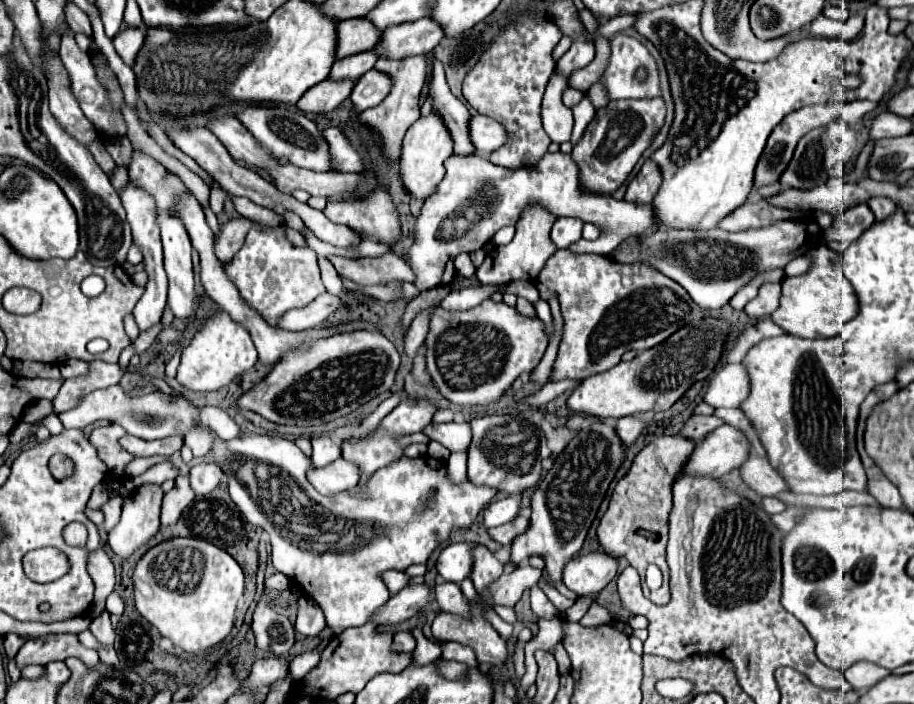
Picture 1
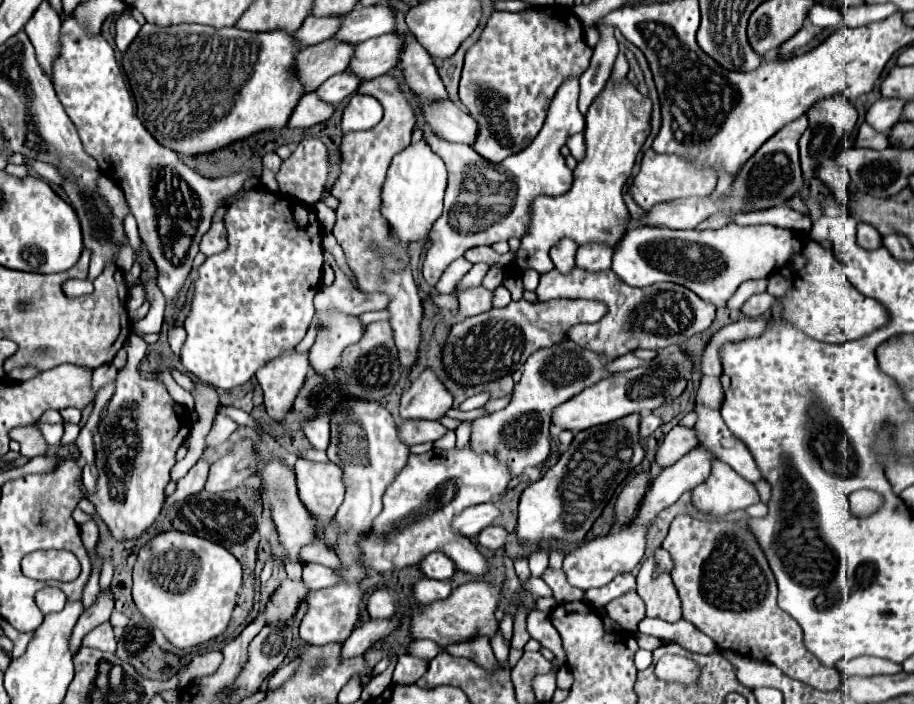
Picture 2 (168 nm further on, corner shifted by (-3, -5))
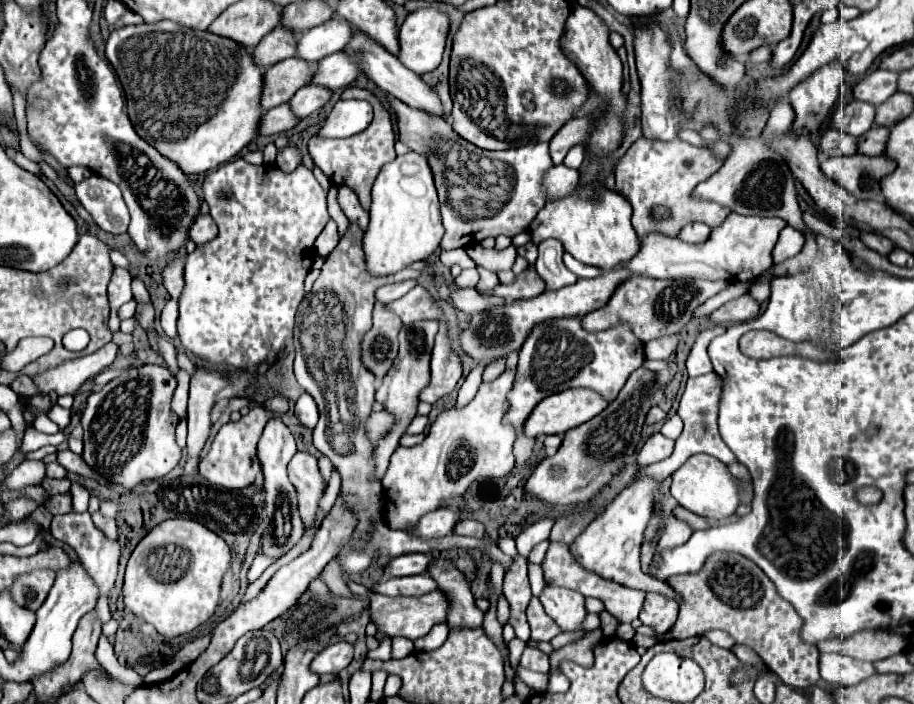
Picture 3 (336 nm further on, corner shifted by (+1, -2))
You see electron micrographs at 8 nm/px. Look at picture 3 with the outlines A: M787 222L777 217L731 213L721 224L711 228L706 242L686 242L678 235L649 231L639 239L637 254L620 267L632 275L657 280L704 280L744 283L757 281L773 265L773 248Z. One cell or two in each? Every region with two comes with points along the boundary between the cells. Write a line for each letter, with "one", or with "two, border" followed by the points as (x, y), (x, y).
A: one

